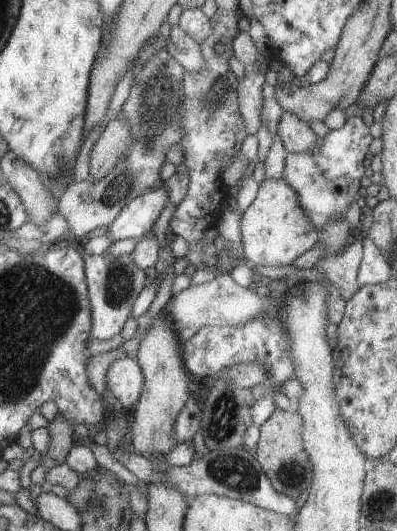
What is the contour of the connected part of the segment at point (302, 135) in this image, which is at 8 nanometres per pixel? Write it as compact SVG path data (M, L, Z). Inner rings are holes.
M285 110L279 119L278 134L285 148L291 153L305 153L317 143L317 136L310 126L297 119L297 115L291 115Z

